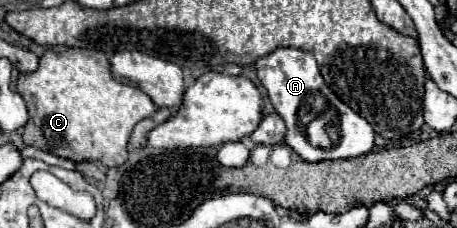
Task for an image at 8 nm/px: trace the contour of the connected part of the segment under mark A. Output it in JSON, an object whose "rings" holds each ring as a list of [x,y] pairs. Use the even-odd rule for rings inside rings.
{"rings":[[[277,48],[265,58],[259,58],[255,62],[257,76],[261,84],[265,86],[271,104],[275,106],[277,114],[287,124],[287,136],[285,142],[305,160],[305,162],[321,162],[321,160],[337,160],[337,158],[355,158],[361,154],[369,154],[375,146],[375,130],[371,124],[355,114],[347,104],[343,104],[335,94],[325,90],[325,80],[319,74],[317,62],[311,52],[295,50],[295,48]],[[319,116],[327,116],[327,124],[333,122],[333,128],[337,130],[337,142],[331,140],[325,144],[311,144],[307,124]]]}

